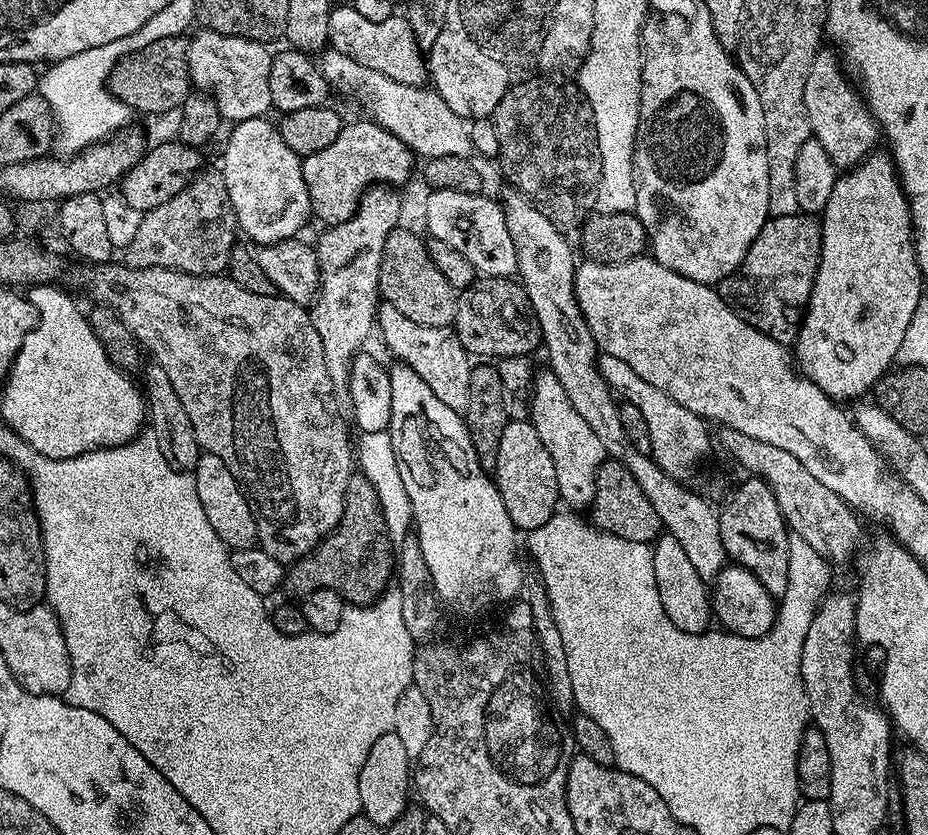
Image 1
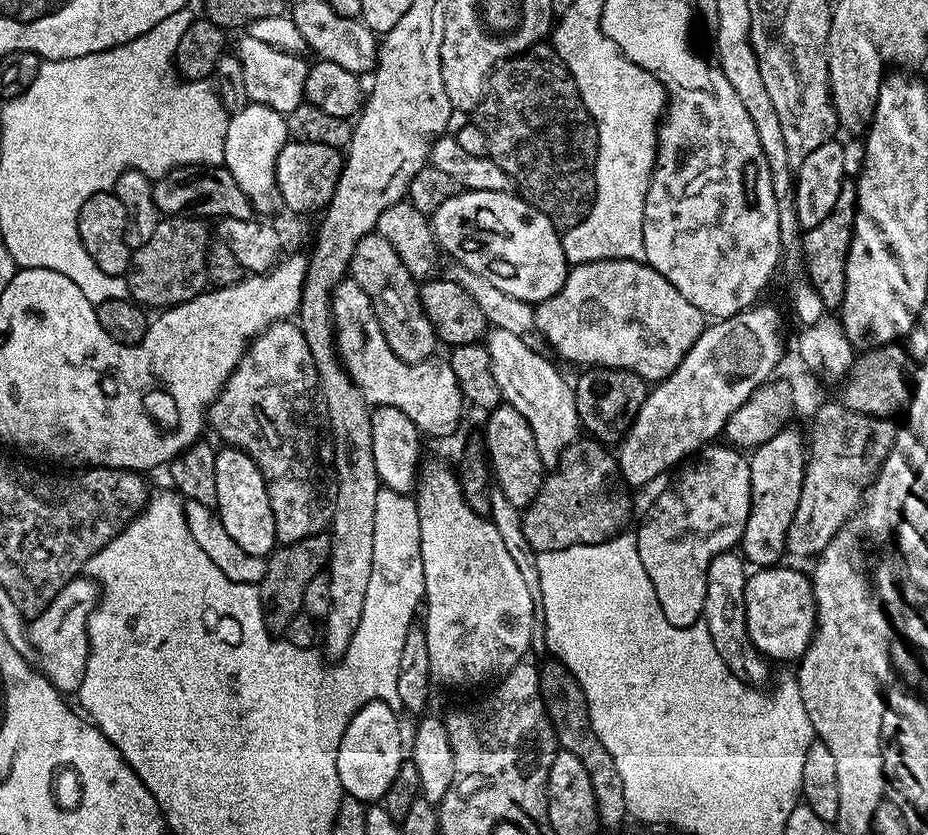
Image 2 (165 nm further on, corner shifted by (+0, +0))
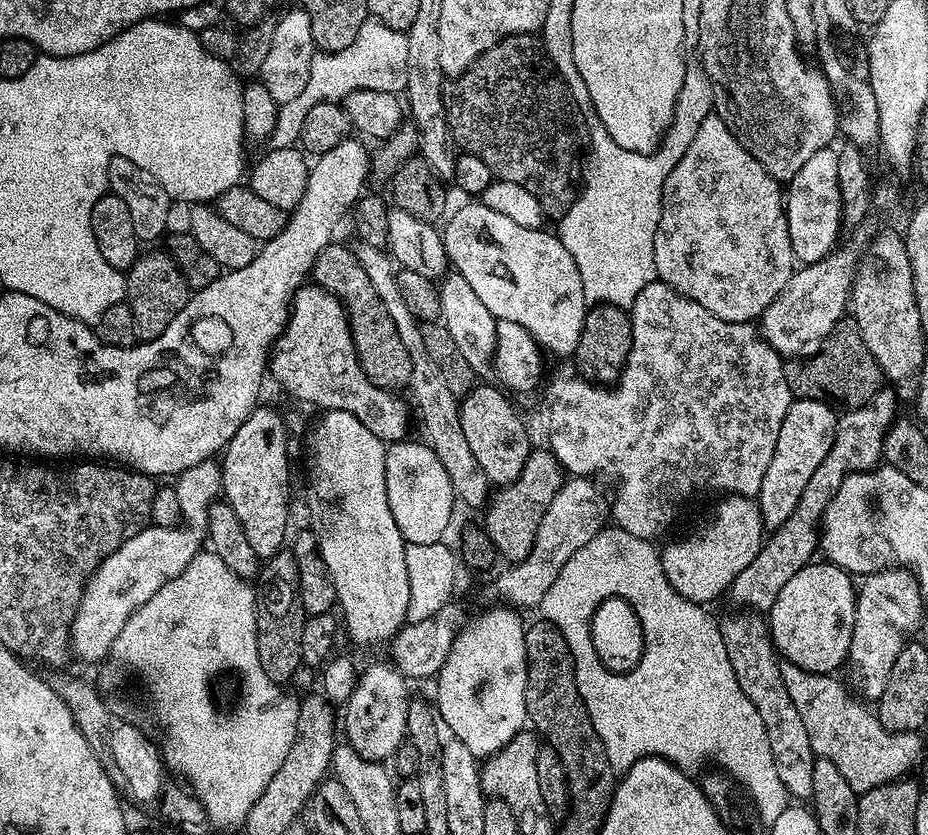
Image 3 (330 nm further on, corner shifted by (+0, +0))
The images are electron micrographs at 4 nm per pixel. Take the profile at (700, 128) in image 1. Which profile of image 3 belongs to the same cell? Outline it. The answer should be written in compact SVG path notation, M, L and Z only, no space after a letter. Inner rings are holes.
M711 114L698 126L698 134L694 142L690 142L690 150L682 154L682 162L670 170L670 178L666 178L662 190L662 214L658 218L658 230L654 234L654 262L656 263L656 275L664 283L670 285L676 292L681 292L686 298L698 302L710 314L722 318L726 322L735 324L747 324L755 321L778 298L778 294L786 286L788 279L794 271L794 257L790 246L790 230L788 220L784 216L784 201L781 181L774 179L749 152L744 149L742 142L726 126L726 122L719 116Z

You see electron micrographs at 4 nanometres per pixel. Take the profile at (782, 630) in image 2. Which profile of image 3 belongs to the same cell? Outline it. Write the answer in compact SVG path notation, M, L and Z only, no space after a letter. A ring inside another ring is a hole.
M811 562L806 565L786 586L778 591L771 609L766 612L768 631L772 634L772 645L787 663L807 672L832 674L846 664L848 651L854 638L854 614L856 613L857 585L845 568L827 562Z

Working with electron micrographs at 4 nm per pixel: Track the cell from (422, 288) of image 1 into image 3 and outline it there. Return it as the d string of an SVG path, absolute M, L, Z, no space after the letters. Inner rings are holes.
M333 242L318 254L315 266L310 273L311 279L319 288L325 288L339 298L348 313L348 325L352 328L352 341L356 343L356 353L360 356L360 365L365 374L374 382L374 386L389 390L408 388L412 363L410 354L394 326L394 318L386 312L382 298L378 298L369 275L358 262L355 251L344 244Z

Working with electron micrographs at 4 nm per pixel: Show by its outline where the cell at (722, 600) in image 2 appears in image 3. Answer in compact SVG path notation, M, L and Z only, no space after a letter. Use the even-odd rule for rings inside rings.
M738 611L719 621L722 642L726 642L726 654L730 658L734 678L738 678L742 694L754 702L754 710L758 710L758 718L762 718L762 726L766 726L770 754L774 754L774 770L778 770L782 786L786 786L789 797L800 802L807 801L812 795L814 762L818 758L812 753L810 734L806 734L806 726L802 726L802 718L790 698L790 690L786 690L780 669L782 660L772 645L767 619L759 611Z

